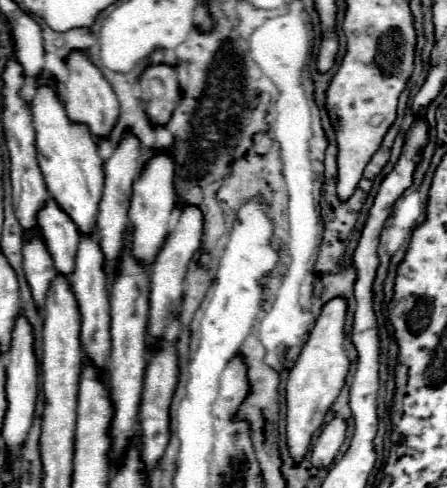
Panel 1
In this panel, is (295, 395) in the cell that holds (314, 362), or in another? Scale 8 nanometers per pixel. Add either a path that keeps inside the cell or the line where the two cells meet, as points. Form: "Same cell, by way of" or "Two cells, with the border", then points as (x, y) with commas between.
Same cell, by way of (297, 379)

